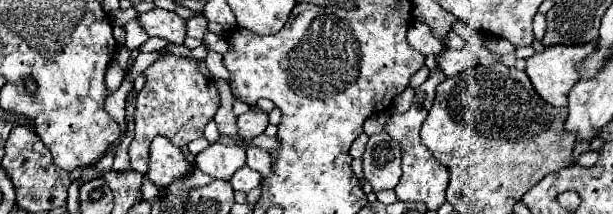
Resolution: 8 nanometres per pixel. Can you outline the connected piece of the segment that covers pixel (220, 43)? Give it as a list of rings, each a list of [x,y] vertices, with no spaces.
[[[206,30],[206,34],[204,34],[204,42],[210,46],[210,50],[214,50],[214,52],[220,52],[220,54],[224,54],[226,50],[228,50],[228,44],[226,44],[226,40],[220,40],[214,32],[210,32],[210,30]]]

